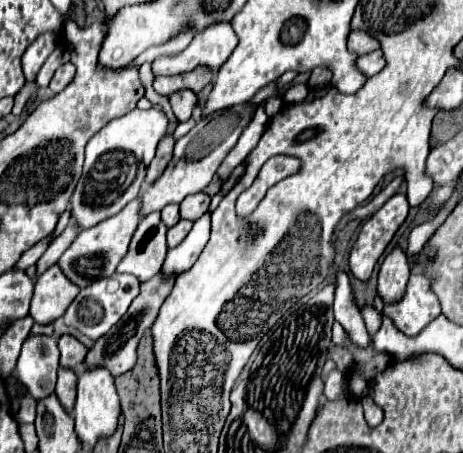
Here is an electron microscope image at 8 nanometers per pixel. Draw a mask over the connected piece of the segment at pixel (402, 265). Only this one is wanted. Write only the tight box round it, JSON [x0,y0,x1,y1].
[379,244,409,302]

